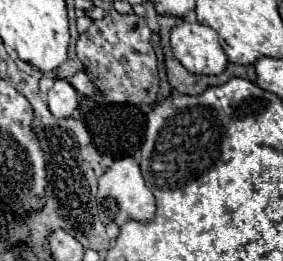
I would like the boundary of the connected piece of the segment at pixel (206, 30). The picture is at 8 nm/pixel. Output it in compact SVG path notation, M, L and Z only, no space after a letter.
M185 19L171 29L171 49L181 65L197 75L219 75L227 67L217 31L197 21Z

